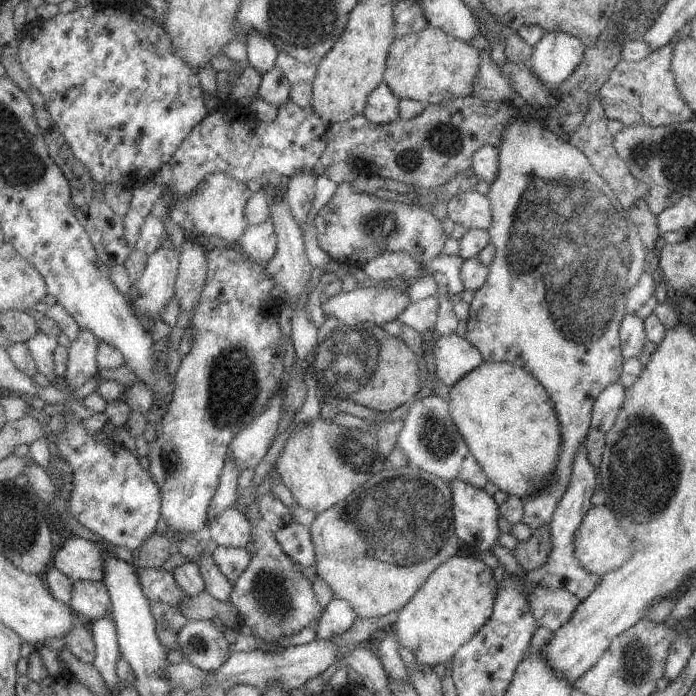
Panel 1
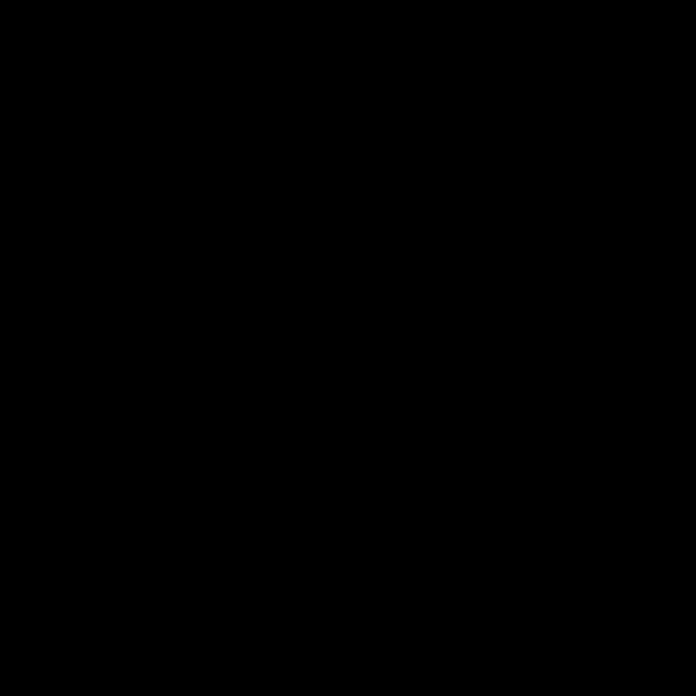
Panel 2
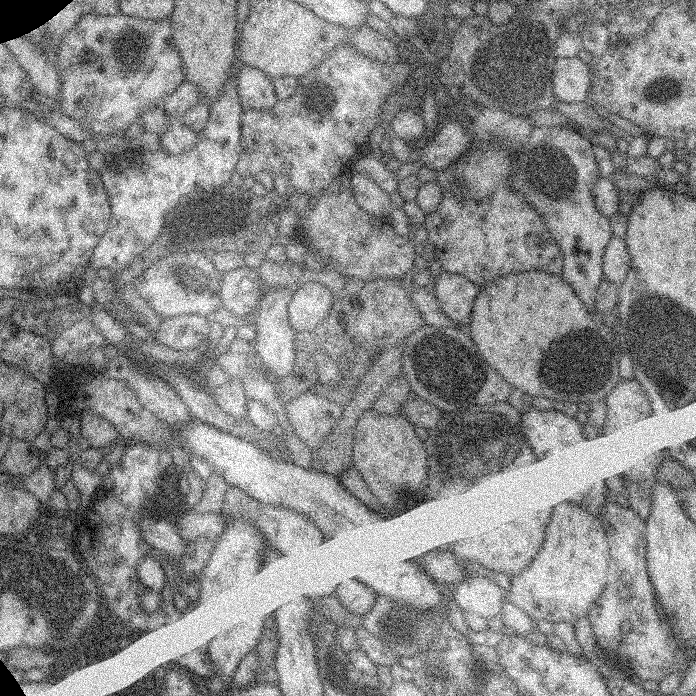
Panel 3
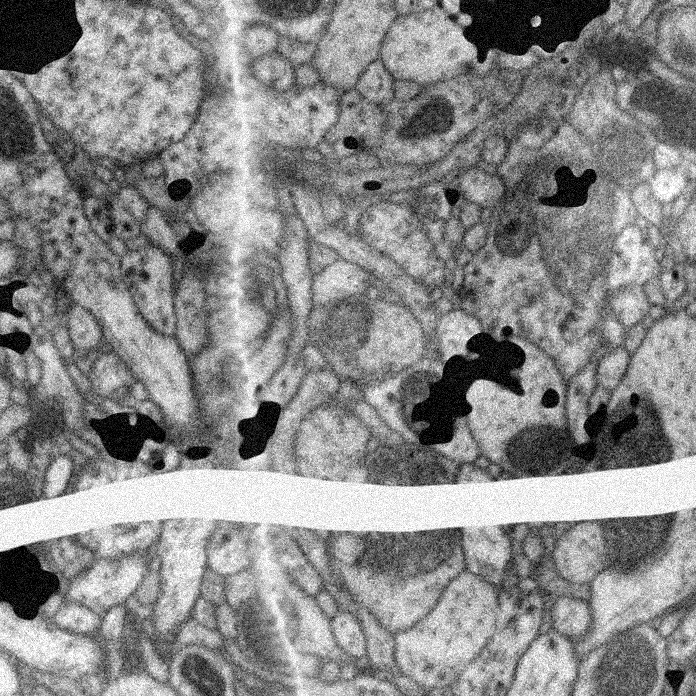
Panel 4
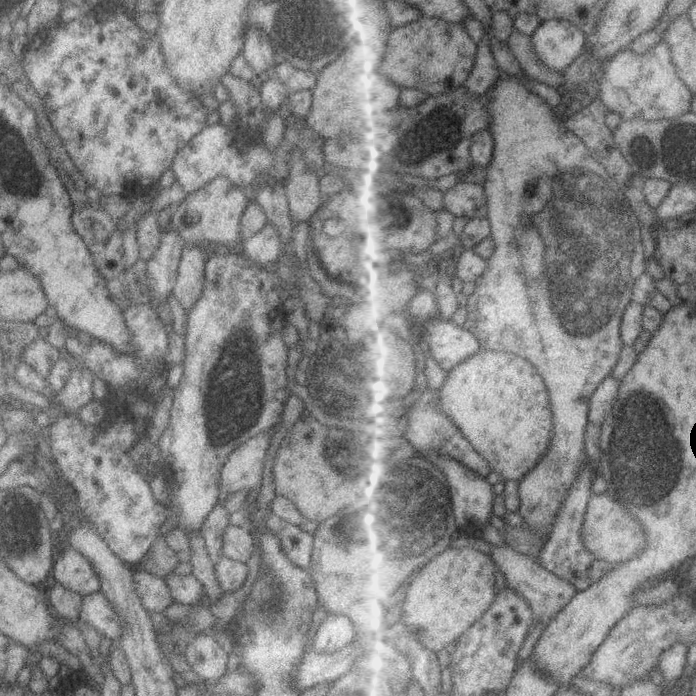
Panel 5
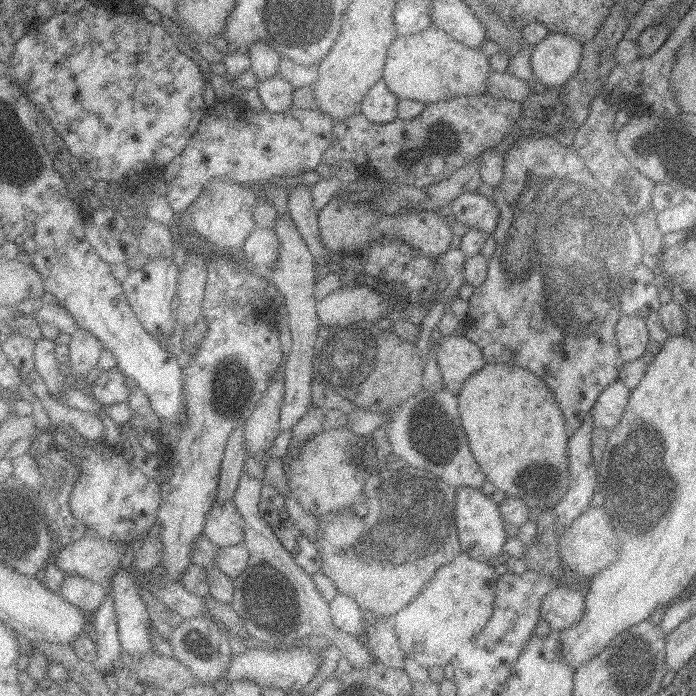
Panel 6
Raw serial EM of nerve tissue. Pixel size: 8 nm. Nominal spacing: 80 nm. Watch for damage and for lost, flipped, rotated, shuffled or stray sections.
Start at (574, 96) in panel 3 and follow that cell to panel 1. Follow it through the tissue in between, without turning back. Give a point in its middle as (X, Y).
(685, 213)

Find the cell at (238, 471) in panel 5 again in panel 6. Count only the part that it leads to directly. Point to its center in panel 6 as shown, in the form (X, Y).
(263, 428)

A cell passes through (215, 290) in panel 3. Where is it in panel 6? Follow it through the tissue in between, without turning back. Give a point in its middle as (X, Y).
(225, 214)

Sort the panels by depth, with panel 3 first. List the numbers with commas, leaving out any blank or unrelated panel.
3, 4, 6, 1, 5

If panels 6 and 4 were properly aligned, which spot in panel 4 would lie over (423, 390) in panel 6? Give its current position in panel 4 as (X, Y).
(420, 366)

